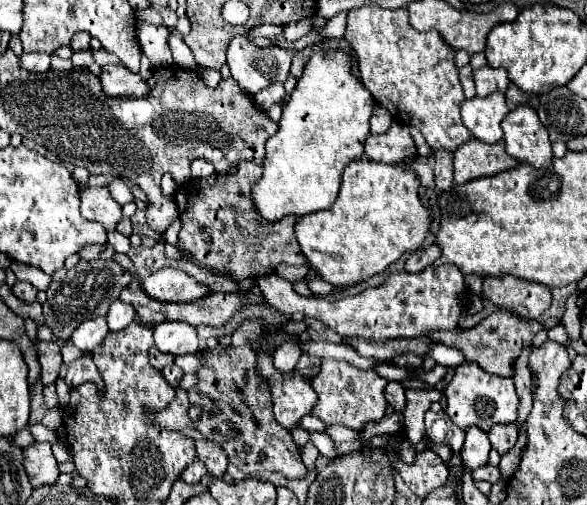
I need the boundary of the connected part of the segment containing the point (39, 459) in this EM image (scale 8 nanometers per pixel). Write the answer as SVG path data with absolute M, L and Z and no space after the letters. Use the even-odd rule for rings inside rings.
M33 443L25 447L25 469L33 487L53 485L59 477L59 463L49 443Z

